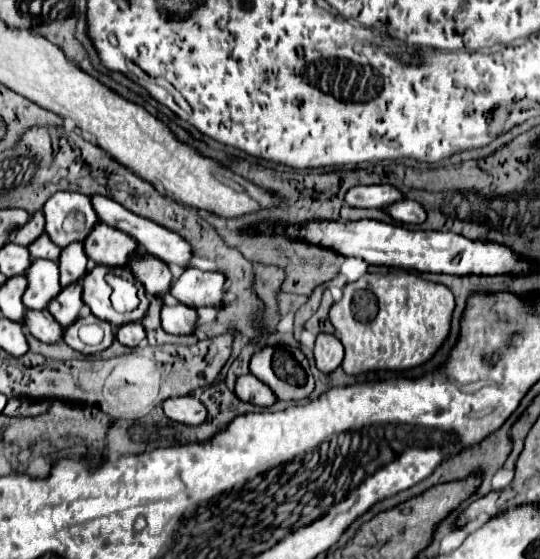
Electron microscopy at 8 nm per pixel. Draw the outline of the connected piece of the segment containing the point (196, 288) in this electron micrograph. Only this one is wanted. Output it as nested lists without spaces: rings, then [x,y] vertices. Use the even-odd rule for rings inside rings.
[[[187,268],[179,280],[171,286],[171,294],[180,303],[192,308],[221,306],[223,304],[223,282],[225,276],[219,272],[203,272]]]

